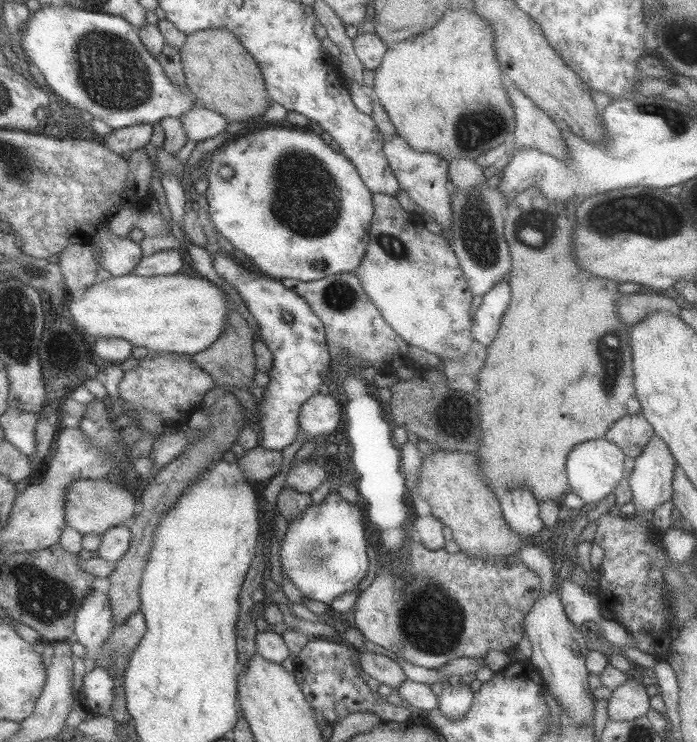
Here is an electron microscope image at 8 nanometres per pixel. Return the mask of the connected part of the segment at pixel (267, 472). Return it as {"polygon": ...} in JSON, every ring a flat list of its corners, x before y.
{"polygon":[[263,445,246,451,237,461,246,477,253,482,268,482,277,472,281,472,285,464,281,450,268,449]]}

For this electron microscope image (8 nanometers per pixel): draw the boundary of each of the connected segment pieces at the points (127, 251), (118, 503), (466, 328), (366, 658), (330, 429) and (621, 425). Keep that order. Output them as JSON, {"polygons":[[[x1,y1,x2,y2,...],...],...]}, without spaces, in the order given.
{"polygons":[[[107,220,101,221,94,231,93,243,100,250,98,262,112,272,113,277,132,273,144,257,142,245,137,244,130,235,122,237,113,234]],[[78,478,69,486,66,494,66,519,68,526,83,536,87,533,103,533,113,526,130,525,131,516,136,516,141,505,124,486,104,479]],[[385,193,374,195,375,217,371,223,371,234,363,262,355,271,361,279,365,292,380,308,385,320,395,329,408,346,421,348,437,355,439,359,455,358,465,355,475,344,472,340,469,317,472,292,459,268,456,253,447,246,441,234,433,234,423,228,417,214,405,212,393,196]],[[362,650,360,664,364,672,382,685,396,689,406,677,397,663,389,656,376,654,375,652]],[[316,394,302,406,300,430,313,439,333,434,345,418,344,409,344,404,335,396]],[[639,413,622,416,604,434,604,439,616,444,625,457,635,458,654,435,652,426]]]}

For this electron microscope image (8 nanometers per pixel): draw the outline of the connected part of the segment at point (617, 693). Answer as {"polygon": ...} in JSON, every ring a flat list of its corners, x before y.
{"polygon":[[628,676,624,684,611,692,606,707,608,720,621,722,645,715,650,709,645,689,641,683]]}

